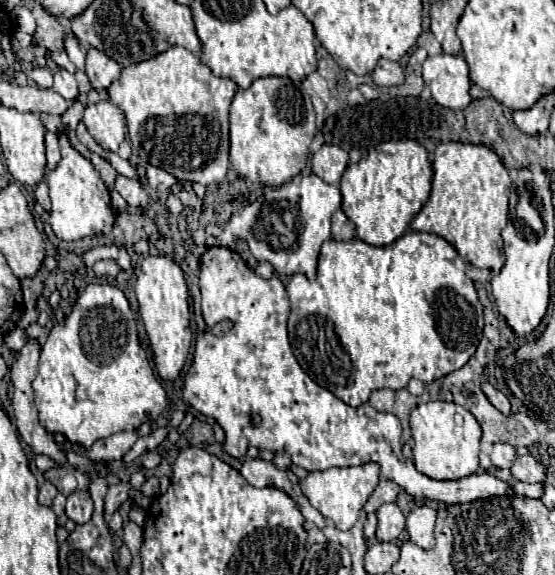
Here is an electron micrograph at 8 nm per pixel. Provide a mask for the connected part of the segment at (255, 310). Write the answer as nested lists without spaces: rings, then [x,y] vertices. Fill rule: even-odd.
[[[207,247],[201,255],[201,273],[199,287],[203,297],[203,319],[207,329],[215,327],[221,321],[233,321],[231,331],[221,337],[211,337],[211,331],[197,335],[193,363],[185,375],[183,401],[203,413],[205,417],[215,419],[225,431],[225,451],[231,457],[245,457],[249,447],[267,449],[267,451],[285,451],[291,455],[291,461],[305,471],[327,471],[333,467],[351,467],[363,463],[377,463],[381,475],[401,485],[409,495],[423,497],[443,503],[469,503],[475,499],[485,499],[491,495],[511,495],[513,489],[509,483],[495,479],[487,473],[473,473],[455,481],[437,481],[419,473],[413,461],[401,455],[401,423],[393,413],[379,413],[369,403],[361,407],[349,407],[337,399],[331,391],[317,385],[303,369],[299,367],[289,339],[287,339],[287,317],[289,301],[285,285],[277,275],[269,281],[261,279],[247,263],[239,257],[237,251],[227,247]],[[251,415],[259,415],[261,423],[253,425]]]

